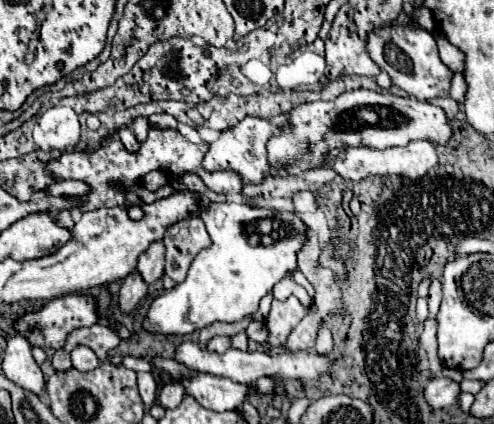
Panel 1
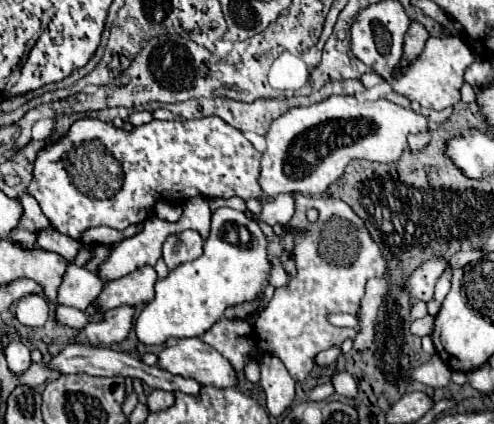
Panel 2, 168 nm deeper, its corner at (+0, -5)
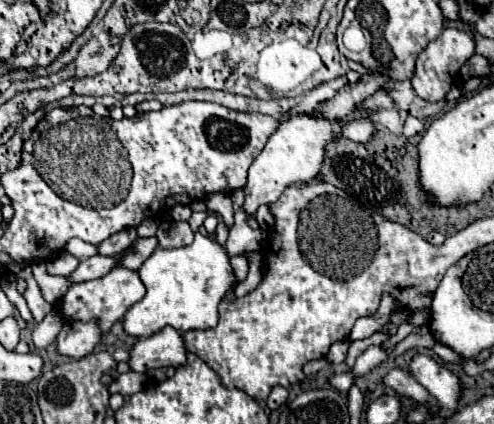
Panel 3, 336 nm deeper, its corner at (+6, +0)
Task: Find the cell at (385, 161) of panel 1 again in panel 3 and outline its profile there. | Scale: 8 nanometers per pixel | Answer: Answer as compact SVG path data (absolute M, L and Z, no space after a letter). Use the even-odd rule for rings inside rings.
M408 116L406 122L404 122L404 130L402 130L402 134L404 134L404 136L416 136L416 134L422 132L422 130L424 130L424 122L422 122L420 118Z

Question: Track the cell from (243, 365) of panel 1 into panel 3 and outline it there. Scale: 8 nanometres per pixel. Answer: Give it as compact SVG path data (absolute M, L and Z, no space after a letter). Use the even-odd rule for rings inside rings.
M166 326L160 332L138 338L138 342L130 348L128 366L134 372L146 372L162 366L182 366L186 364L186 348L182 344L180 332Z

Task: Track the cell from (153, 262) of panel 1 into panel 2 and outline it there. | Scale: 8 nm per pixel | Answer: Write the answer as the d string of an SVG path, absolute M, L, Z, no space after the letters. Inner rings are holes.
M144 265L116 281L106 283L94 303L98 303L104 311L120 307L120 305L148 303L154 297L156 281L158 281L158 275L156 275L154 267Z

